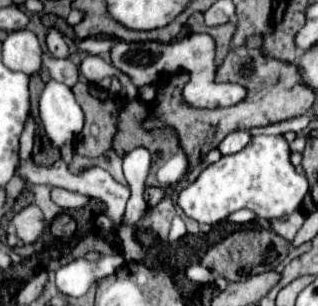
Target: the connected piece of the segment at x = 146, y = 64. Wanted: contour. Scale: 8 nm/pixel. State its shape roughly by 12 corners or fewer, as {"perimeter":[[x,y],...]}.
{"perimeter":[[214,38],[122,42],[112,64],[134,84],[188,72],[194,108],[234,106],[246,88],[214,81]]}

